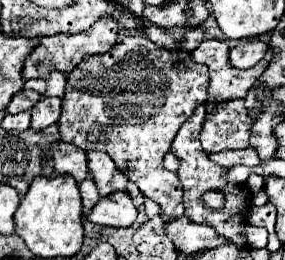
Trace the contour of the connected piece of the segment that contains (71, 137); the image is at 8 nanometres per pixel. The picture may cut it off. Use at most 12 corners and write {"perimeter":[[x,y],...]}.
{"perimeter":[[127,35],[67,75],[61,141],[107,153],[165,219],[163,167],[207,101],[187,51]]}

